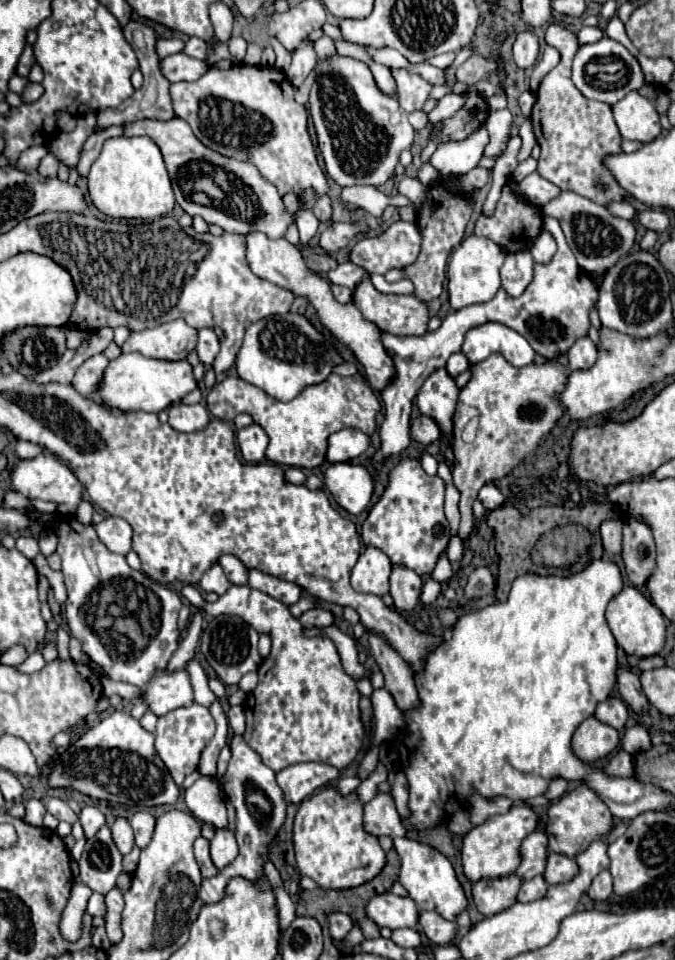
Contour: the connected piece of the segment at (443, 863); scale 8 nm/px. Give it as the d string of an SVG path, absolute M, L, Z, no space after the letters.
M393 839L395 849L401 857L401 871L399 871L399 883L407 889L409 897L417 903L421 911L437 911L445 919L453 921L459 911L467 907L467 897L463 893L461 883L455 877L455 869L449 863L445 855L441 855L435 847L427 843L419 843L415 839Z

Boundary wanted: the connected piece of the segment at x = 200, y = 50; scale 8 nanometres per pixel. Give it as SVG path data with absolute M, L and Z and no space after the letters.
M191 37L183 49L183 53L187 53L189 57L195 57L195 59L201 59L205 61L207 59L207 43L199 37Z

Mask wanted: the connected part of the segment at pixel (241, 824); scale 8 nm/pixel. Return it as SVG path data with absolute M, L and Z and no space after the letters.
M235 735L231 739L231 761L227 765L227 771L221 779L221 789L225 797L233 803L237 817L235 817L235 839L239 843L239 855L225 867L221 869L215 877L203 879L199 897L203 903L217 903L225 897L225 887L233 877L243 877L247 881L257 883L261 877L265 877L263 865L269 861L269 847L275 841L281 825L285 823L287 817L287 801L283 797L281 787L275 781L275 771L267 767L259 753L255 753L241 735Z

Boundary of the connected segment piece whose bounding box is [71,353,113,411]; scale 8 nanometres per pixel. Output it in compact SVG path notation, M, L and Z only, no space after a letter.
M103 353L89 357L89 359L77 369L77 373L75 373L71 385L73 385L83 397L87 397L87 399L91 399L91 401L103 405L105 409L113 411L101 397L95 397L95 393L97 393L97 389L99 389L99 385L101 385L101 379L103 379L103 371L105 371L107 365L109 365L109 359L107 359Z

